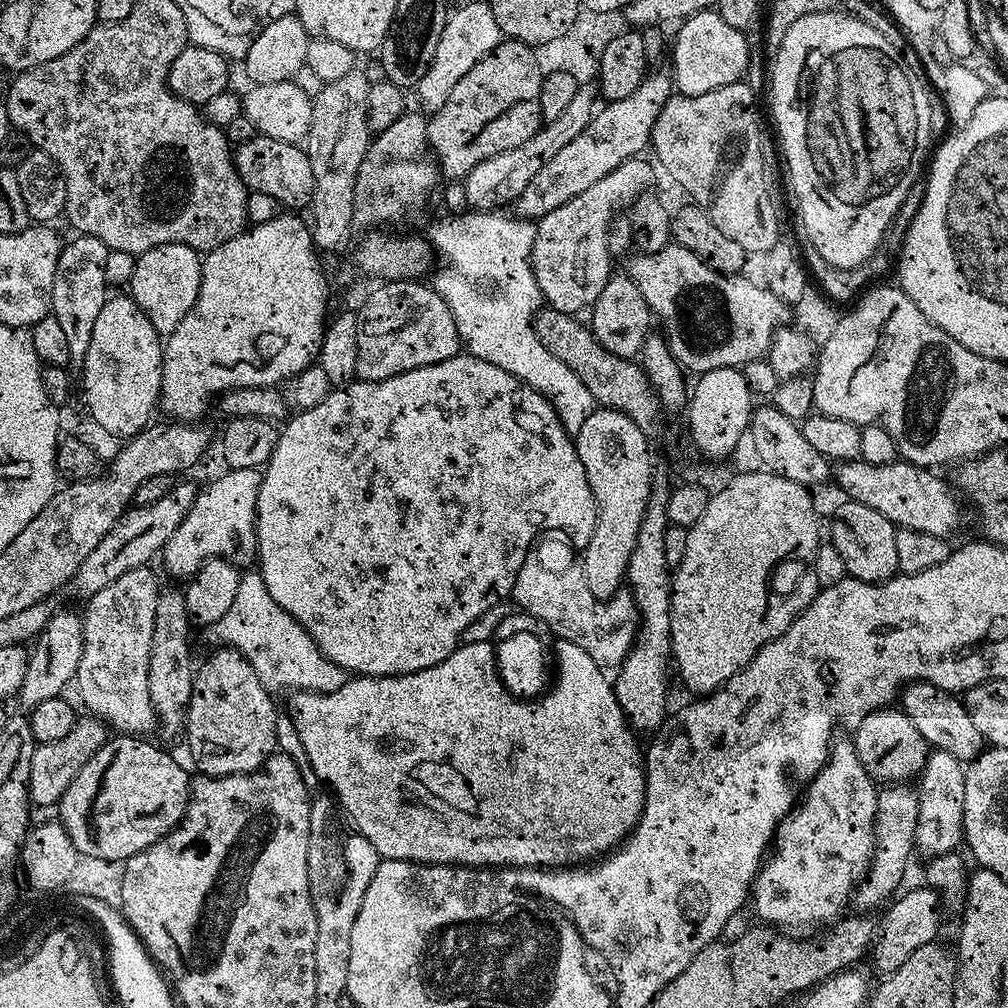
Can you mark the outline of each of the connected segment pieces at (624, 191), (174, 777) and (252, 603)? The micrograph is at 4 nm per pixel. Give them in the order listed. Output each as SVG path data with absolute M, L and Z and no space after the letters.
M633 158L610 170L606 178L582 190L582 194L570 198L570 202L558 206L558 210L550 210L550 214L535 221L532 273L547 307L569 314L591 309L614 272L614 259L607 250L608 227L614 217L612 208L627 209L645 190L651 189L648 188L651 184L651 166L644 158Z
M116 734L97 750L78 774L74 774L74 782L66 786L60 798L58 820L64 825L66 834L70 834L70 842L74 842L80 856L125 861L180 825L188 805L189 791L190 775L170 753L151 744L148 738Z
M248 571L241 575L240 585L234 594L234 603L230 605L230 610L226 610L226 614L222 614L222 618L214 625L214 631L224 639L221 641L227 647L237 648L248 659L250 666L254 666L254 674L258 674L258 678L269 690L288 688L287 690L298 692L333 692L341 688L346 679L344 669L327 660L307 630L293 616L286 614L286 610L282 610L282 606L278 606L274 598L270 598L270 590L266 590L266 582L262 582L259 571Z

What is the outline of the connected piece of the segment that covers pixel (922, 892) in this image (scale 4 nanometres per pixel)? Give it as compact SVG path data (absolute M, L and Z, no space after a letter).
M912 888L908 893L897 895L883 909L884 921L878 924L878 931L870 949L870 960L876 963L880 974L887 974L898 970L914 950L933 943L937 939L936 931L940 928L940 912L942 913L942 900L935 888Z

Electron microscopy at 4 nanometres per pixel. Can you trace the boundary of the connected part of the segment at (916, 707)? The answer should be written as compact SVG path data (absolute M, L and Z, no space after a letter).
M915 680L912 684L904 685L898 696L898 704L906 718L914 722L918 734L922 734L925 742L935 751L954 754L954 758L962 762L975 760L985 751L985 740L974 726L973 719L967 713L963 699L959 695L944 692L938 686L930 686L930 682Z

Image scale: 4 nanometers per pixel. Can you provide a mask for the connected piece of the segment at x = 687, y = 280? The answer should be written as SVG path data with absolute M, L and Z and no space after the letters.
M747 275L729 276L727 280L692 280L692 276L660 276L635 280L642 292L648 308L664 329L662 334L668 348L689 373L699 374L719 368L740 368L751 360L763 360L772 345L772 335L776 329L787 325L789 305L779 300L763 283L747 280Z

